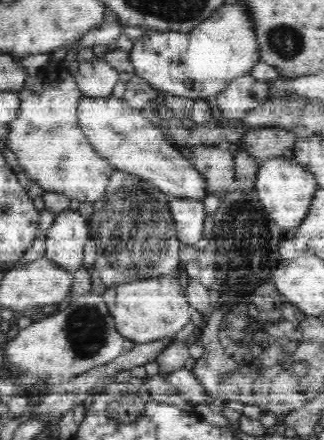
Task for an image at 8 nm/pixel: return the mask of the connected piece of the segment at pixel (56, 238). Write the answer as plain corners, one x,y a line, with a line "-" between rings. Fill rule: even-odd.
67,209
56,215
45,235
45,258
67,273
74,274
81,269
85,245
90,239
88,218
78,210

